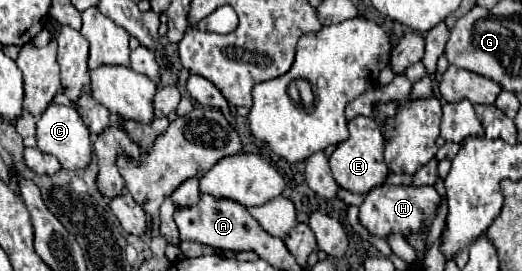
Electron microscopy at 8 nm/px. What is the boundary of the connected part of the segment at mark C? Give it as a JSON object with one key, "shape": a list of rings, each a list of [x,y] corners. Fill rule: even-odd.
{"shape":[[[50,103],[50,107],[42,113],[42,117],[36,123],[36,139],[38,139],[38,149],[58,157],[64,169],[74,171],[90,163],[90,155],[92,155],[90,131],[74,107]]]}

